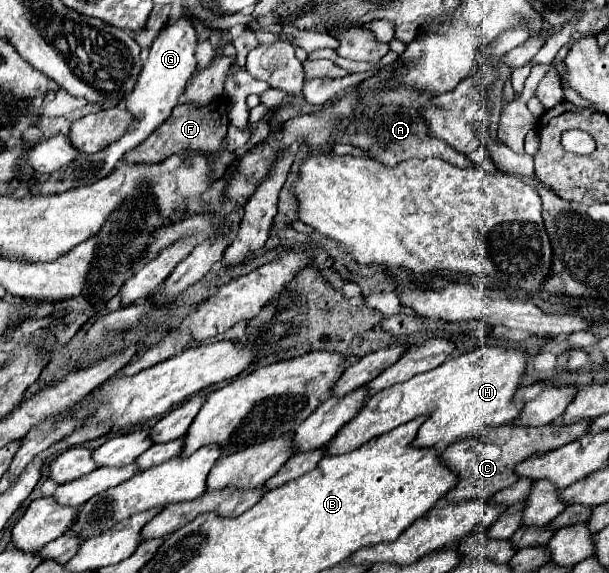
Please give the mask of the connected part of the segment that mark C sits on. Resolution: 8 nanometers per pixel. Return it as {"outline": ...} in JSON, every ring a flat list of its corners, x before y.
{"outline":[[510,421,498,427,484,427,480,437,466,437,448,445,448,449,442,453,442,461,446,463,446,467,458,473,460,483,444,497,444,501,456,503,456,501,474,499,474,497,490,499,500,489,510,487,512,483,518,481,518,475,514,475,514,467,518,463,522,463,534,453,546,453,582,437,584,433,588,433,590,423,592,421,576,423,574,427,562,427,562,431,558,431,554,423,542,425,542,427,524,427,524,425,518,425,516,421]]}

